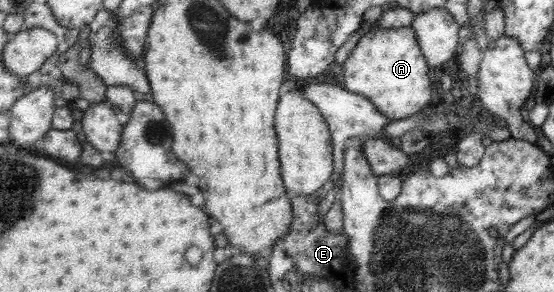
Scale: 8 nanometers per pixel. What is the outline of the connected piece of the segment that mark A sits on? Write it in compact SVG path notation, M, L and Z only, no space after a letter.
M370 27L359 40L358 46L353 50L344 64L343 83L348 90L366 96L388 118L402 120L420 112L424 106L430 104L432 98L432 82L428 77L429 64L426 62L419 46L415 30L410 27L381 28Z

